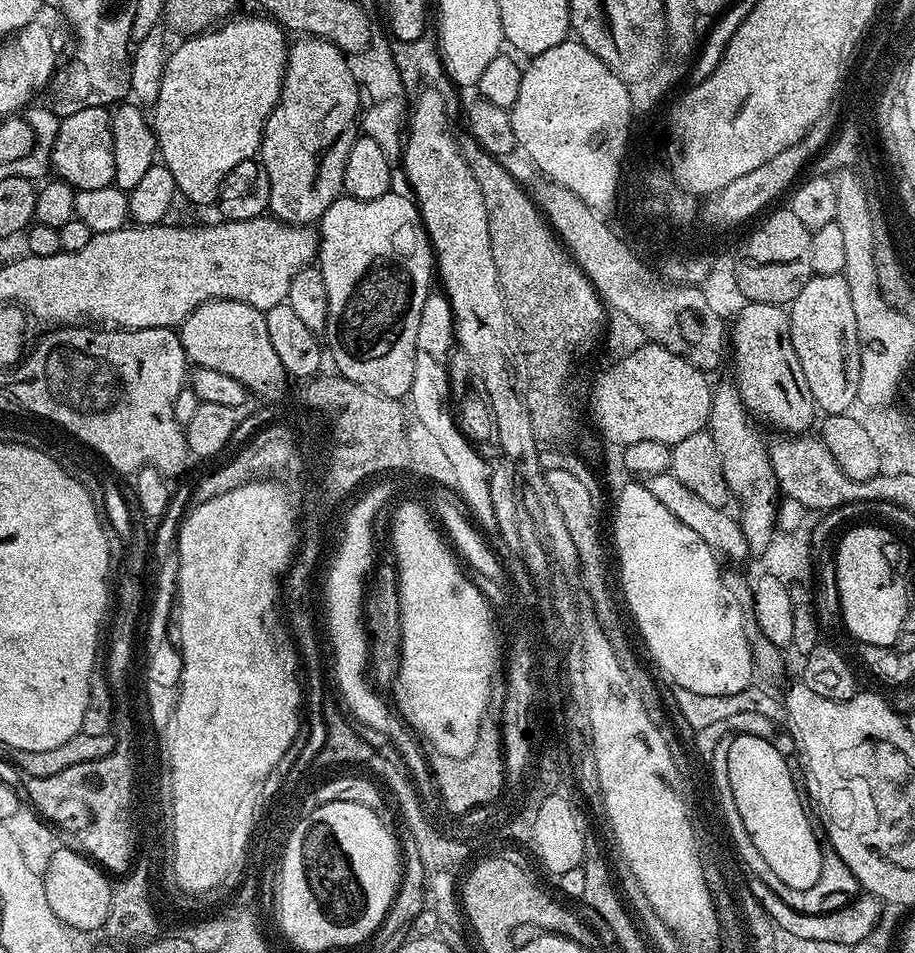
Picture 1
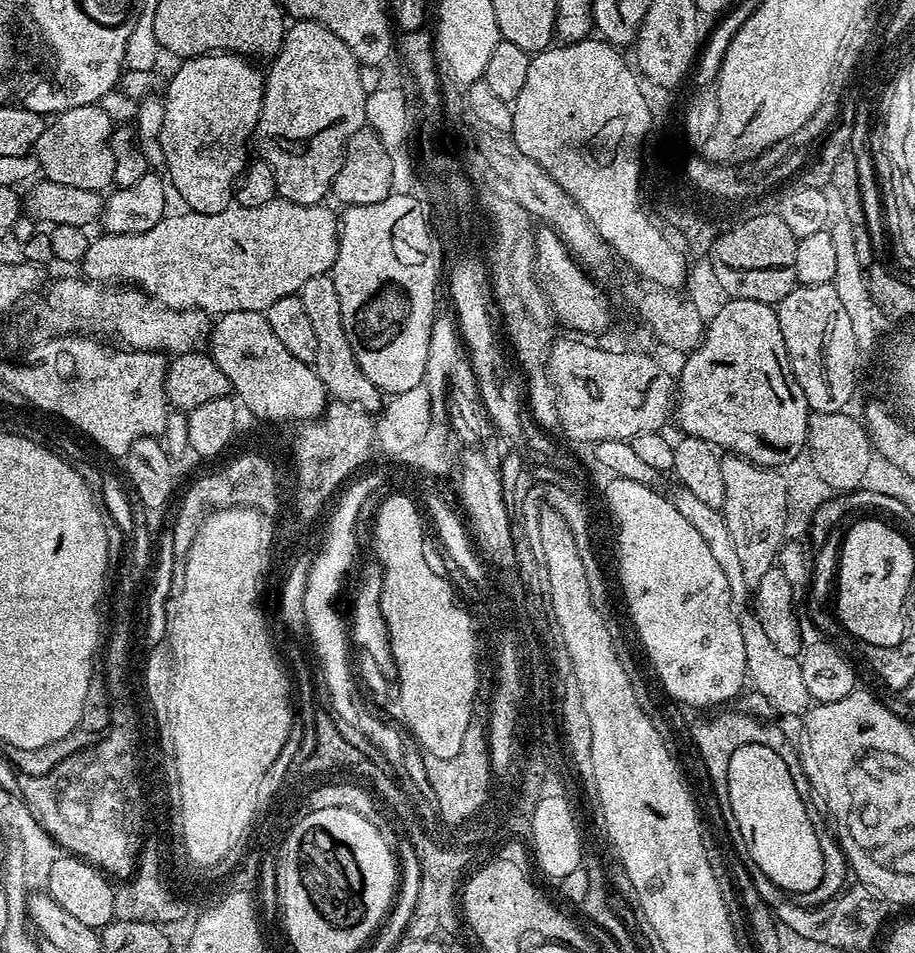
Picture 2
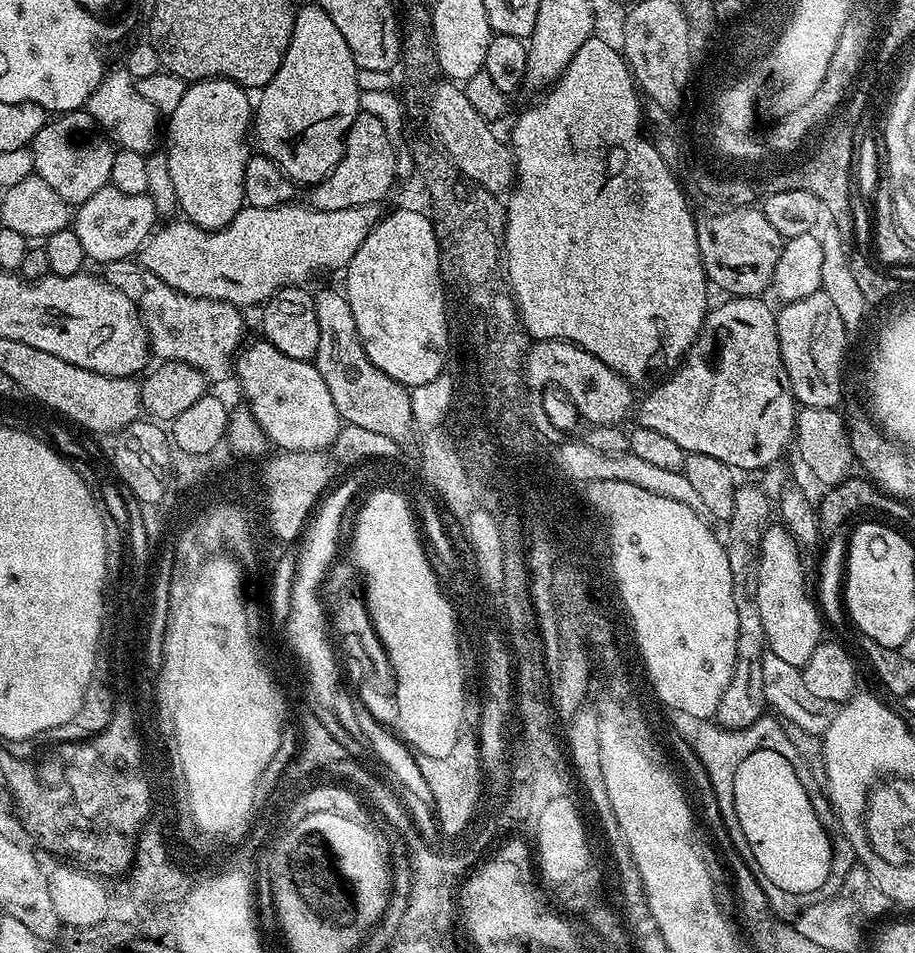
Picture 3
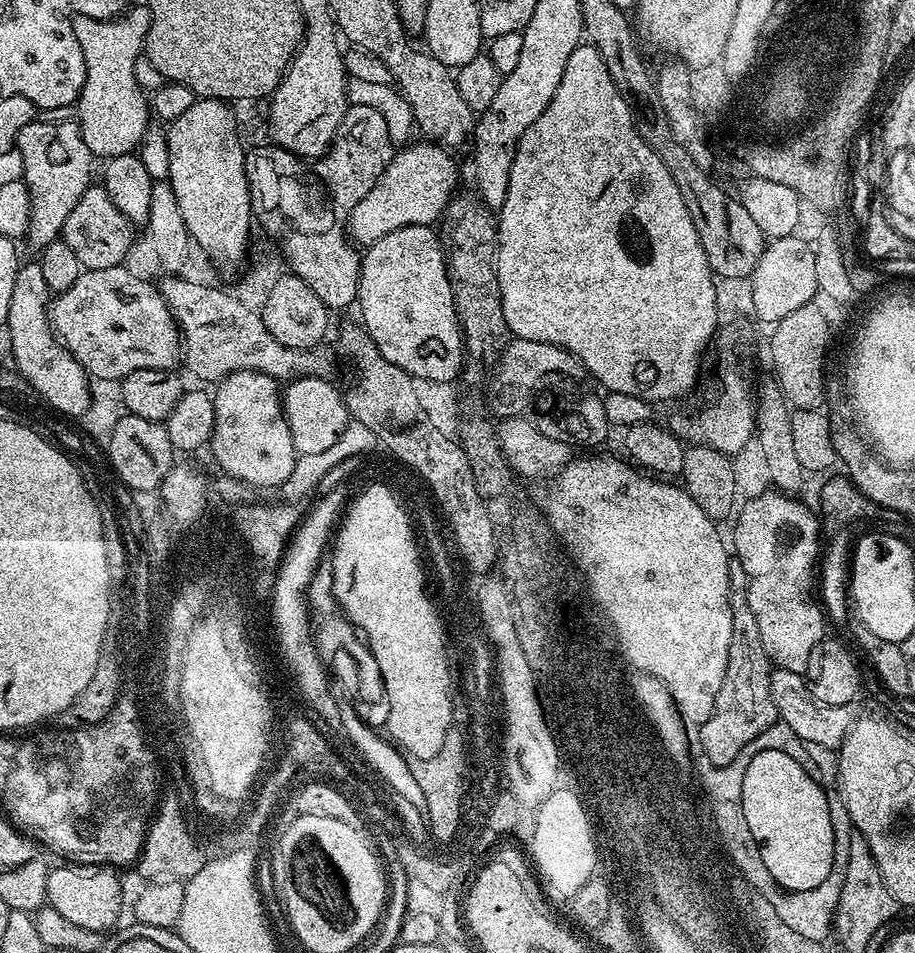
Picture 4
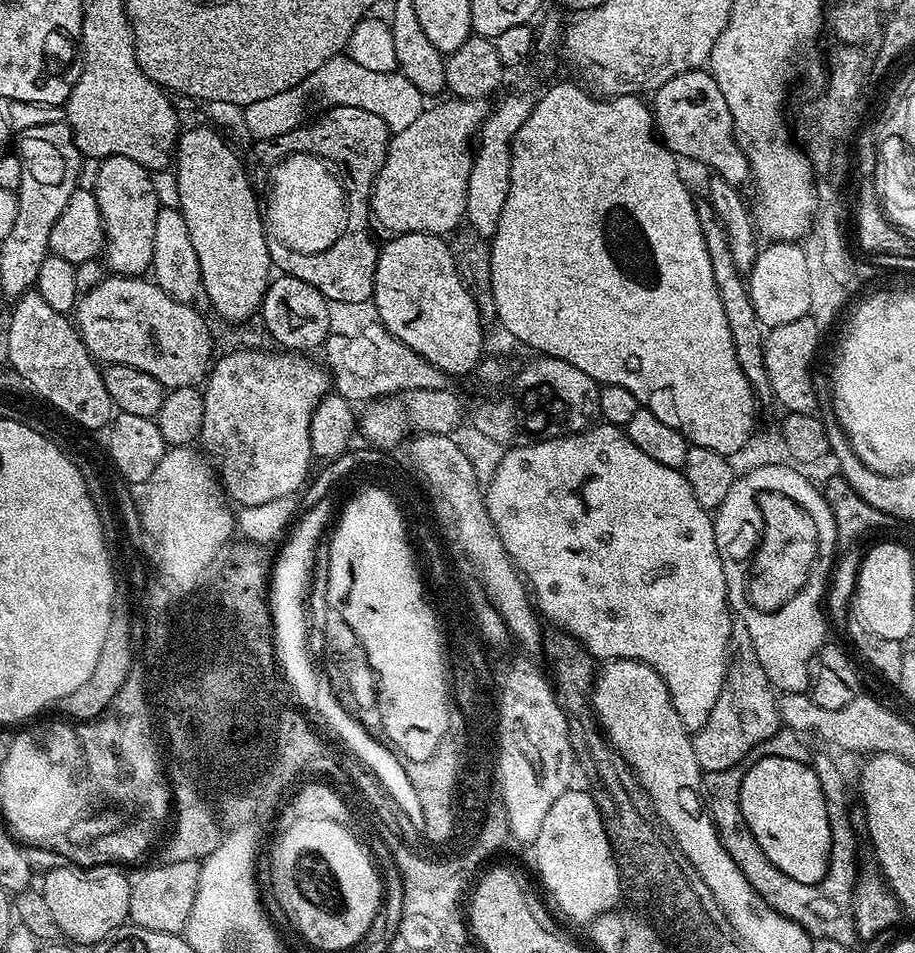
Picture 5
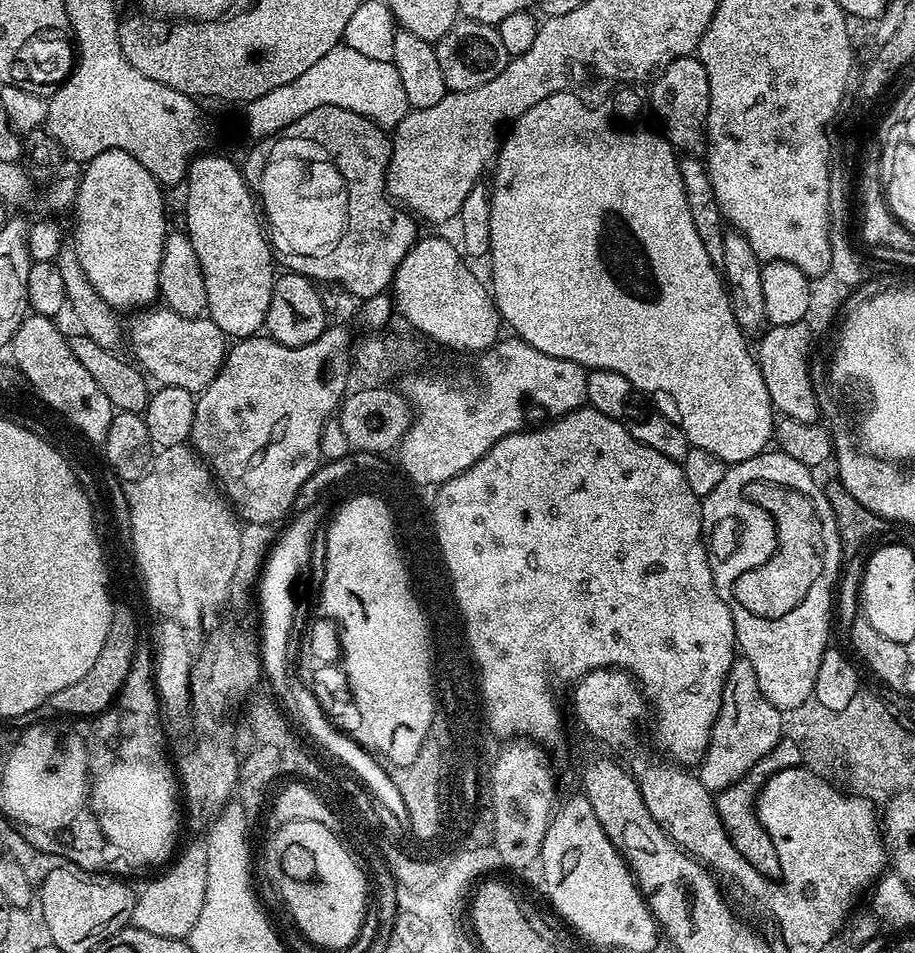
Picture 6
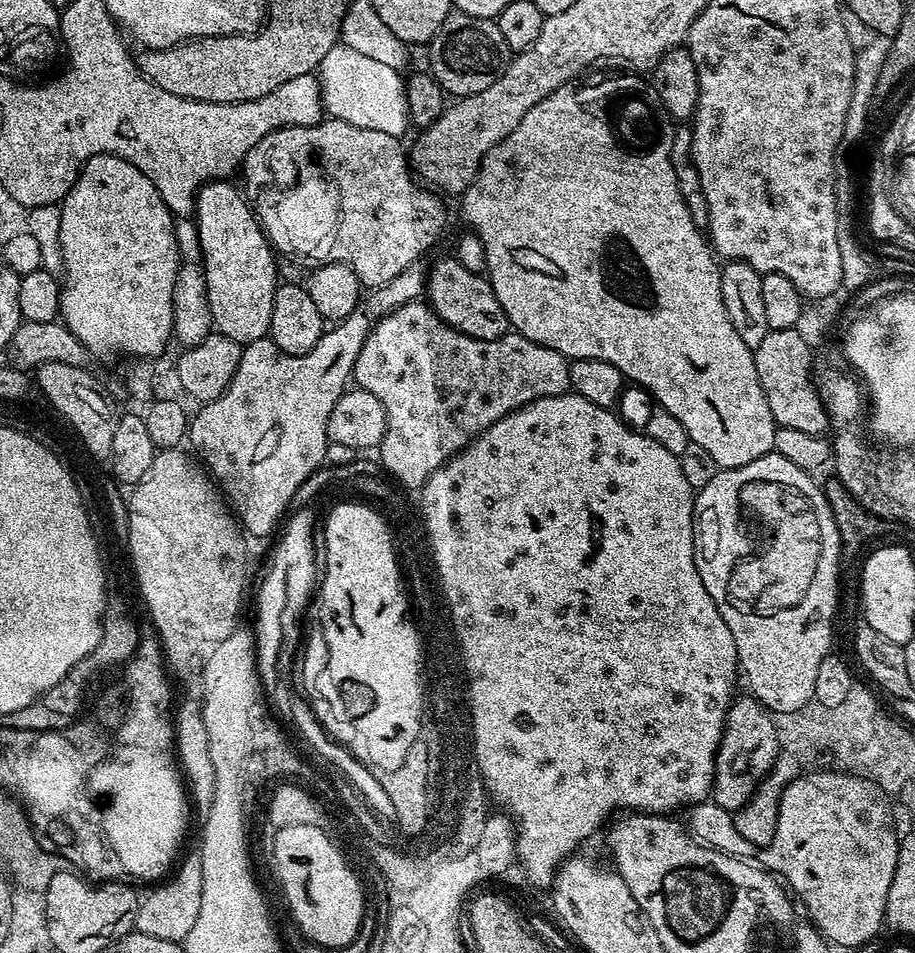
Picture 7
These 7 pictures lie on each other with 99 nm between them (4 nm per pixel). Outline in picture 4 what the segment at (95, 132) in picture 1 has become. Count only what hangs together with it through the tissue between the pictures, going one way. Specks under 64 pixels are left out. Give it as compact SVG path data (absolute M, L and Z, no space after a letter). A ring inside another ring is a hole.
M36 118L32 123L24 124L16 139L15 151L20 152L20 160L24 163L22 179L30 194L30 222L26 240L36 250L42 250L63 233L70 210L78 206L82 194L86 194L93 183L94 157L82 138L79 123L72 121L71 124L68 120Z

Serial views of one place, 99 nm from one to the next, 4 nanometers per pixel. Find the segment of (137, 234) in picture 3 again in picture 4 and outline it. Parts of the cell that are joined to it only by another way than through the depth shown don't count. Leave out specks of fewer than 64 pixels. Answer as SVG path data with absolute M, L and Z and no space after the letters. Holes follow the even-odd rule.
M90 186L86 194L82 194L78 206L70 210L70 218L66 218L62 238L66 246L74 250L81 269L106 270L115 264L125 263L124 255L132 248L132 232L134 226L128 221L126 214L122 214L118 206L114 206L108 191L103 186Z

